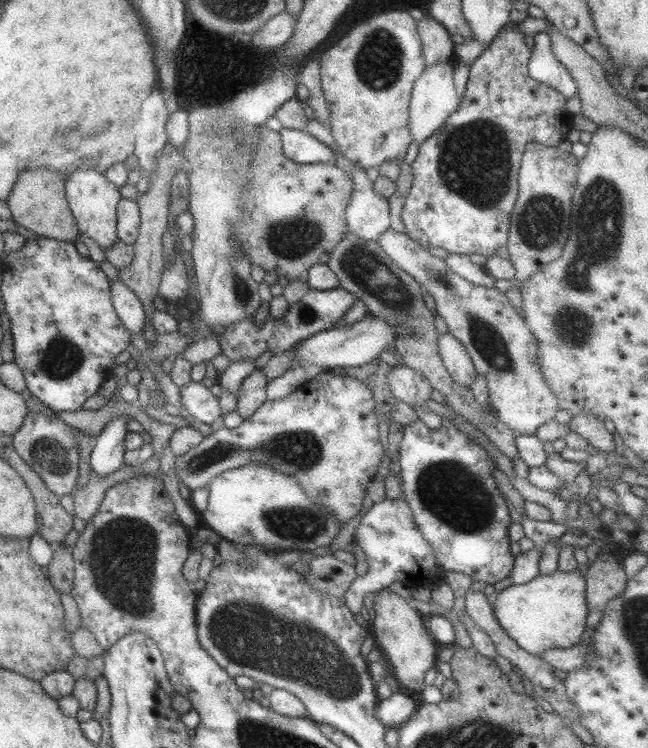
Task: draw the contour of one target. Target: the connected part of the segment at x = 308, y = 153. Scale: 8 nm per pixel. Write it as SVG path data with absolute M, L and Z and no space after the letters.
M276 127L280 134L281 150L291 161L296 163L327 162L333 164L335 155L328 146L307 133Z

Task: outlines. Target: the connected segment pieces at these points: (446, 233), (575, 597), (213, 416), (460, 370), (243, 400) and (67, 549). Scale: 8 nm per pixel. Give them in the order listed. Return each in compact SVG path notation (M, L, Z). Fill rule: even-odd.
M517 29L499 31L493 38L489 47L484 47L477 61L468 64L468 80L465 86L464 96L459 99L459 107L453 115L450 115L445 123L435 132L432 132L418 145L418 152L414 161L410 164L413 172L413 181L409 193L404 197L400 218L404 225L403 232L418 242L422 247L438 246L448 253L458 255L482 254L489 257L501 246L507 244L507 231L509 228L509 215L513 210L518 196L518 172L525 145L528 142L537 142L541 146L556 147L559 142L566 140L566 134L572 128L573 116L566 110L567 99L557 90L540 84L528 76L527 64L531 57L531 51L523 40L525 34Z
M577 569L572 572L557 572L545 576L535 576L526 584L510 585L493 596L492 610L501 629L513 639L519 648L532 656L541 657L541 653L551 648L569 648L584 639L585 620L588 605L585 601L586 583Z
M189 381L179 388L181 404L191 414L192 418L205 424L211 424L219 419L219 403L208 388L199 382Z
M449 332L438 334L438 352L445 370L457 385L471 386L476 370L465 347Z
M255 368L247 378L243 378L236 394L236 410L241 418L247 418L266 400L267 378L263 370Z
M64 543L56 545L47 569L46 576L53 589L59 593L70 594L74 582L72 546Z

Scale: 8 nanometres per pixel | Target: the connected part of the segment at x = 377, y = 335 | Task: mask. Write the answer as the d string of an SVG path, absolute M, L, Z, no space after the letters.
M363 317L360 322L344 328L342 325L329 330L312 334L295 344L295 362L293 366L317 365L324 371L331 367L358 367L377 358L379 352L387 352L389 346L394 346L393 340L397 333L393 326L388 326L383 317Z

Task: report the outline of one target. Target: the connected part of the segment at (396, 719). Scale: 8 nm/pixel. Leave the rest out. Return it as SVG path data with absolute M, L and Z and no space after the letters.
M401 692L391 693L388 698L377 702L375 717L387 728L395 728L407 722L417 710L417 706L415 699L412 699L408 694L405 696Z

